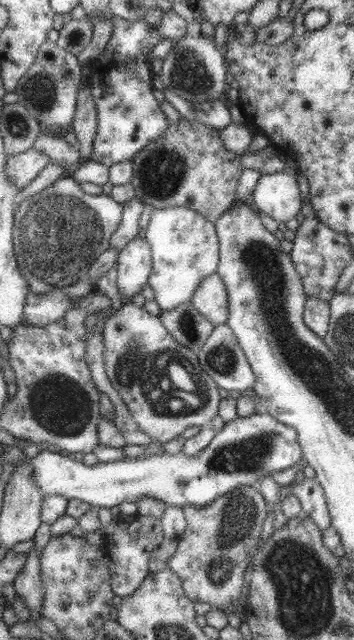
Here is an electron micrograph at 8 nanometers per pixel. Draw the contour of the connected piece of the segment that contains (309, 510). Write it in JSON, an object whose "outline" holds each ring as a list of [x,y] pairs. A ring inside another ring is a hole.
{"outline":[[[303,478],[300,483],[289,483],[289,495],[297,497],[302,507],[303,515],[320,529],[324,530],[330,526],[330,515],[326,506],[320,483],[315,478]]]}

